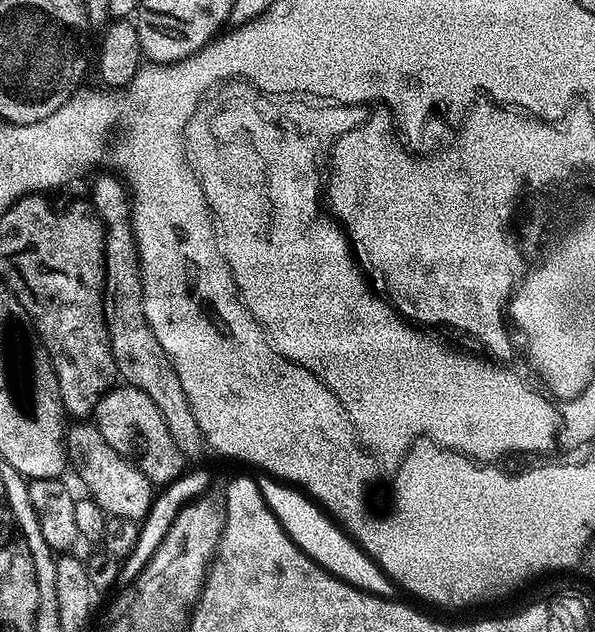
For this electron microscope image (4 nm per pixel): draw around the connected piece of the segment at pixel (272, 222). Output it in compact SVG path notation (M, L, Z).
M228 85L228 92L220 92L220 96L216 96L216 100L212 100L212 104L208 104L208 108L204 108L204 112L200 112L200 116L195 117L196 120L190 121L184 131L184 153L188 159L188 165L192 167L192 173L196 175L198 182L202 186L204 203L208 205L208 208L212 212L212 226L216 230L216 241L226 258L226 262L230 266L232 277L236 283L236 289L240 292L241 300L243 300L246 307L250 310L250 314L254 314L254 318L263 326L264 332L268 336L268 341L274 346L274 350L278 354L282 354L286 358L300 360L300 364L308 364L308 368L316 368L316 372L320 372L320 376L324 376L324 380L328 380L328 384L332 384L332 388L336 388L336 392L340 392L340 400L344 400L344 404L348 404L348 412L352 412L352 420L356 420L356 424L360 424L360 432L364 432L363 439L368 440L368 444L372 444L372 448L376 448L376 456L384 459L386 466L395 467L396 462L400 460L400 452L404 452L404 444L408 444L408 440L412 440L412 436L416 436L416 432L426 432L430 439L436 435L436 443L464 448L464 452L476 452L476 456L496 456L496 452L504 452L504 448L548 448L548 444L552 444L552 440L558 434L560 424L560 414L555 404L544 404L544 396L542 393L535 395L534 390L530 390L527 382L520 384L520 380L516 380L516 376L512 373L511 367L501 366L496 362L489 362L479 355L477 355L478 357L463 356L460 352L451 352L450 349L443 348L438 341L431 340L428 336L423 336L423 334L428 334L421 331L419 327L413 326L404 317L399 316L387 300L377 296L372 291L365 273L360 271L360 265L356 263L356 258L352 255L352 246L349 244L348 237L345 236L343 229L331 215L325 214L323 216L320 213L320 204L322 208L322 157L325 155L326 149L331 145L332 141L336 137L341 136L344 129L349 127L350 114L347 110L344 108L307 108L304 104L280 104L273 100L264 100L264 96L256 96L256 92L252 92L252 88L231 88Z

